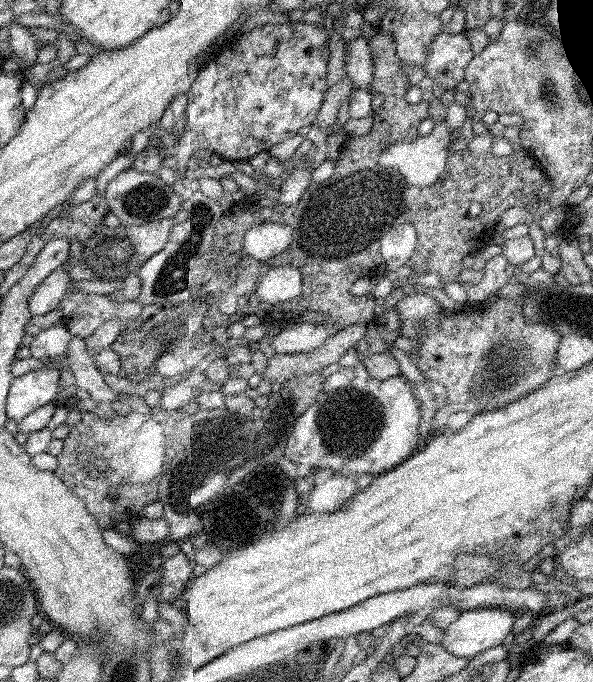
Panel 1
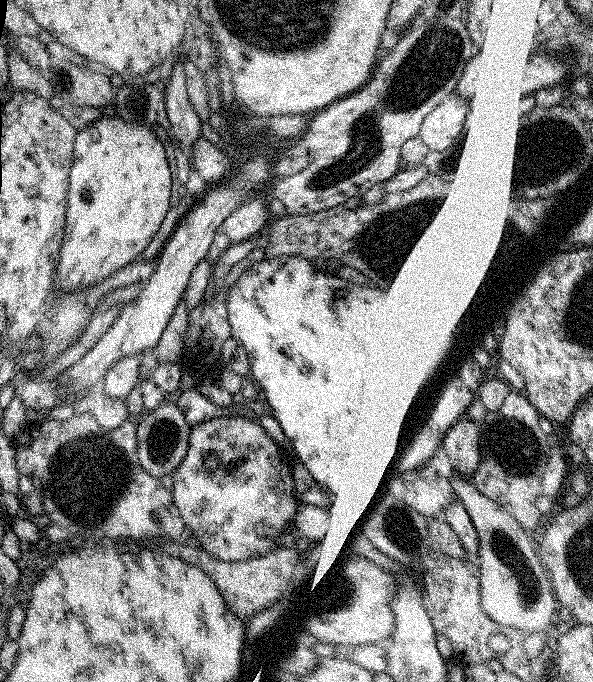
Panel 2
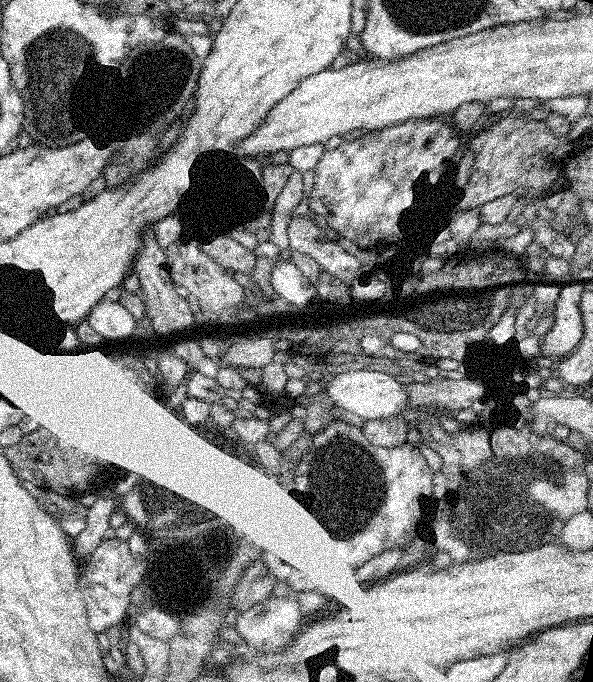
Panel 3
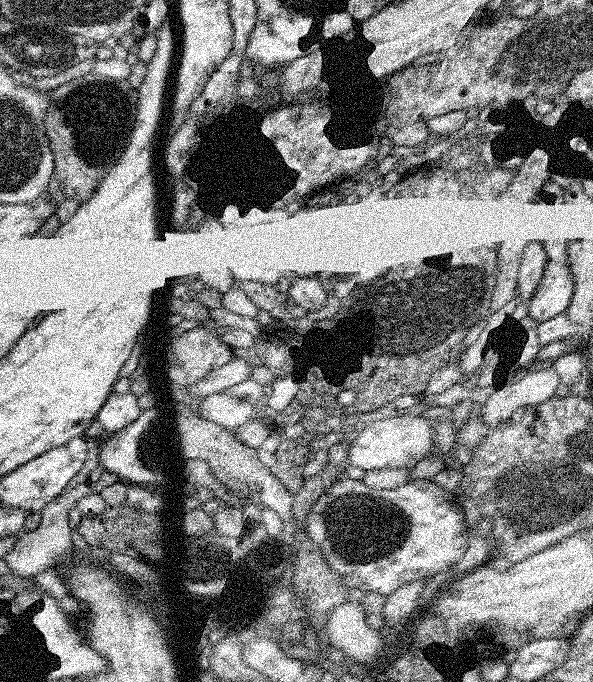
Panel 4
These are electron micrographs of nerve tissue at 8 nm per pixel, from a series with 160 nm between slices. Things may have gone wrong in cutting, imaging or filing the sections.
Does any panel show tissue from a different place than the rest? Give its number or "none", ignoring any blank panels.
2

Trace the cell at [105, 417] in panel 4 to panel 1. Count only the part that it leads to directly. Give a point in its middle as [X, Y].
[53, 342]

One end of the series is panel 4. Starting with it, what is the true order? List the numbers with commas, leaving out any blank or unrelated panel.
4, 3, 1

